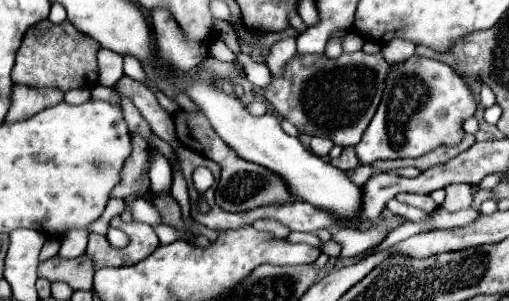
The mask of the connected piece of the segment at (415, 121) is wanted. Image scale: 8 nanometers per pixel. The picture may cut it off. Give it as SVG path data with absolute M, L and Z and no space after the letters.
M414 55L390 65L384 95L374 119L370 121L356 155L364 165L378 159L422 157L436 147L454 147L464 139L462 123L476 113L476 97L468 83L446 63Z

